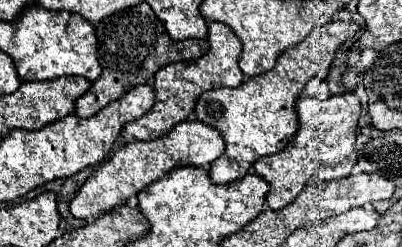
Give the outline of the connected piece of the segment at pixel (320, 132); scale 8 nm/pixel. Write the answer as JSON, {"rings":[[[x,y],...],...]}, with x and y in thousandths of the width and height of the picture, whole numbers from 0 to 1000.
{"rings":[[[876,372],[821,389],[816,405],[771,389],[736,413],[746,510],[726,575],[701,615],[632,656],[632,696],[672,745],[672,777],[662,785],[672,850],[716,834],[751,777],[766,729],[836,729],[871,713],[871,688],[886,664],[886,510],[896,445],[896,405]]]}

